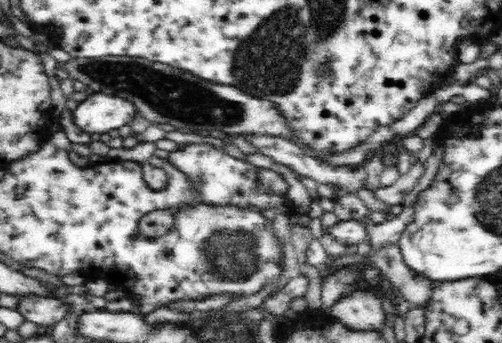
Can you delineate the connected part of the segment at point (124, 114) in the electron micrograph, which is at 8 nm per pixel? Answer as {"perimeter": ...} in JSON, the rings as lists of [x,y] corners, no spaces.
{"perimeter":[[[93,91],[73,110],[73,124],[89,135],[94,132],[102,135],[131,122],[133,114],[135,106],[125,98]]]}

